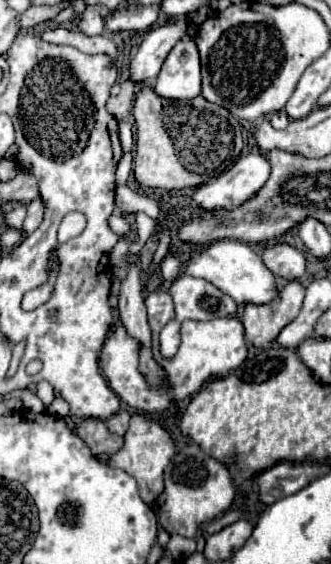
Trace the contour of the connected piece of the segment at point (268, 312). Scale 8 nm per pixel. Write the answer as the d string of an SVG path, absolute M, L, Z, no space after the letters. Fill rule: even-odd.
M288 282L280 288L280 296L272 304L244 306L240 320L244 324L246 340L254 348L272 346L276 334L280 334L280 330L288 326L288 322L292 322L292 318L296 318L296 314L300 312L302 300L304 288L298 282Z

